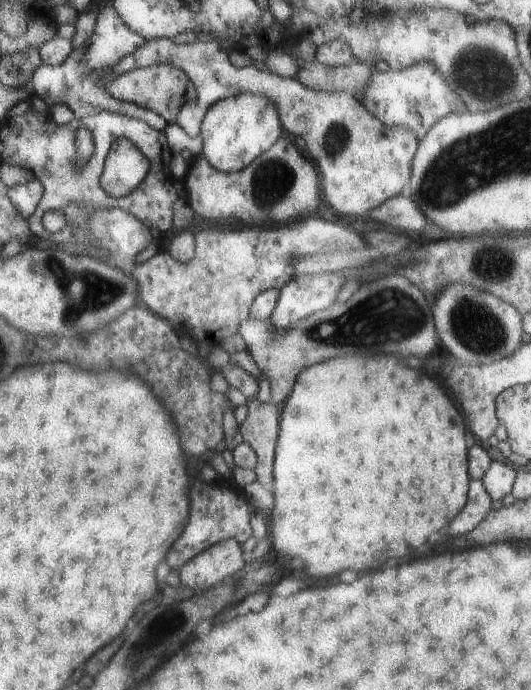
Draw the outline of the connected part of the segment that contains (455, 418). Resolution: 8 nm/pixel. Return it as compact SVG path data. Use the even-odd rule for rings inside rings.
M339 356L333 360L325 360L321 364L309 366L301 372L297 386L289 400L285 402L285 410L281 414L281 434L277 442L277 460L275 460L275 508L273 508L273 544L281 554L303 558L305 568L315 578L327 578L345 568L365 570L379 568L389 558L407 558L415 552L433 532L439 532L447 526L469 502L469 444L467 444L467 424L463 414L451 402L443 386L415 368L403 364L397 356Z

